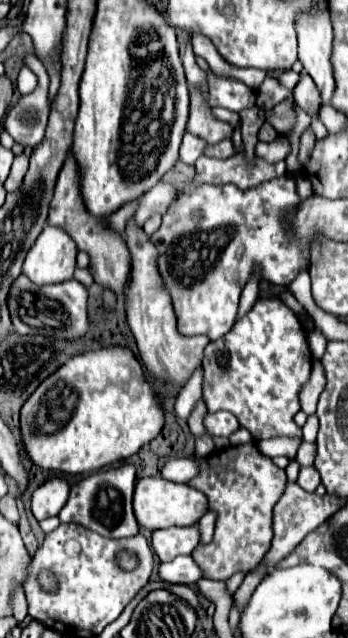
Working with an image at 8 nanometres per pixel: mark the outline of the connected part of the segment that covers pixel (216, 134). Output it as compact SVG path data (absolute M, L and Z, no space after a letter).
M200 88L190 90L190 118L186 130L194 136L204 138L208 144L218 144L220 140L232 136L232 126L214 118L212 108L206 104Z

